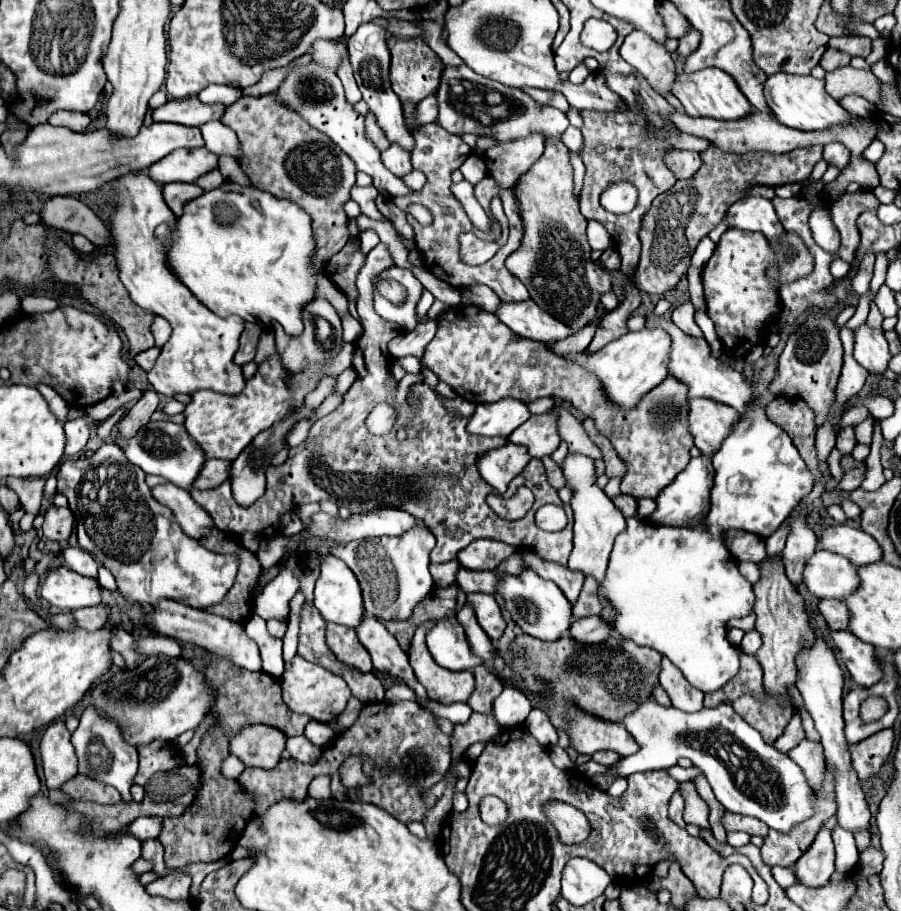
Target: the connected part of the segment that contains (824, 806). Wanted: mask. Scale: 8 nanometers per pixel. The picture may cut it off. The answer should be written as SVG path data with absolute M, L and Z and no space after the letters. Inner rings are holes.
M826 771L824 779L824 791L826 799L816 797L816 815L800 825L796 825L788 835L778 833L770 829L770 833L764 837L762 845L762 861L770 867L792 867L812 845L816 833L820 831L822 823L836 813L836 801L834 801L834 785L832 785L832 773Z

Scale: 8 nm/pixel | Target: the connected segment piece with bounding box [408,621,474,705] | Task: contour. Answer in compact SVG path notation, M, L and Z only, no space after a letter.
M426 621L420 629L416 629L410 645L410 665L418 677L418 681L426 687L428 697L442 705L450 705L456 701L466 701L474 691L474 675L472 671L448 671L440 667L424 641L424 635L434 621Z

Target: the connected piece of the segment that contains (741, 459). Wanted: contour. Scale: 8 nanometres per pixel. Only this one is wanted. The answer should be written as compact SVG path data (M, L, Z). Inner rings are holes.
M770 353L764 367L760 369L758 381L752 385L752 397L746 403L744 415L736 421L732 433L722 441L722 447L712 457L716 475L712 487L712 505L706 521L696 527L656 527L640 517L630 517L626 521L626 531L616 537L606 581L600 589L600 593L618 611L616 631L622 637L632 639L636 645L656 649L668 657L684 673L686 681L704 693L722 689L722 685L726 685L738 673L740 651L726 639L726 623L732 617L750 615L756 601L752 583L748 583L746 577L742 577L738 571L738 561L730 557L730 551L722 541L722 533L726 533L726 529L742 529L760 537L770 537L770 533L774 533L778 525L784 523L798 501L814 487L814 475L798 455L792 439L766 415L766 405L772 399L770 385L776 379L776 373L778 355Z

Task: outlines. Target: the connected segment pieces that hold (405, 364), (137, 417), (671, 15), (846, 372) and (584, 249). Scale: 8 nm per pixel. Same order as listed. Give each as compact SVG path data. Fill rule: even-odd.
M408 355L408 357L400 357L398 363L400 363L400 367L402 367L406 373L414 373L414 375L418 375L420 369L422 369L420 361L418 361L416 357L410 357L410 355Z
M144 391L142 399L118 421L116 425L116 433L124 439L134 437L134 433L146 425L150 421L150 415L154 413L154 409L158 407L158 393L154 391Z
M660 1L658 3L658 13L666 25L666 31L668 31L668 37L682 37L688 29L690 29L690 23L686 21L686 17L676 9L674 3L670 1Z
M843 327L840 329L840 339L844 349L844 367L842 367L842 375L838 381L838 389L836 389L836 411L854 395L860 393L860 389L866 383L866 369L860 367L857 361L854 361L854 331Z
M546 141L546 149L542 157L518 179L518 203L524 219L524 239L522 247L506 259L506 267L526 285L530 299L536 301L546 313L560 319L562 323L570 325L570 329L578 331L586 323L594 319L596 305L600 301L602 291L610 291L610 273L604 271L590 259L590 243L586 237L586 217L580 213L578 199L574 197L574 181L572 181L572 167L568 163L566 145L560 141Z

